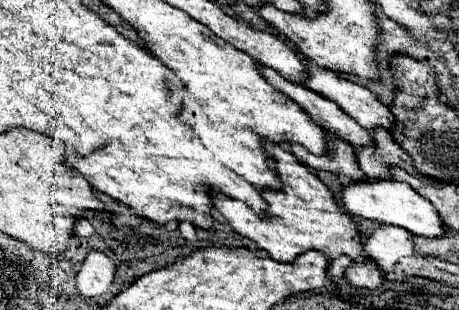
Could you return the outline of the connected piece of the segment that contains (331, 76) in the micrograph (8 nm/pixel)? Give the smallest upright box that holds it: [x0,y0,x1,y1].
[306,63,394,131]

